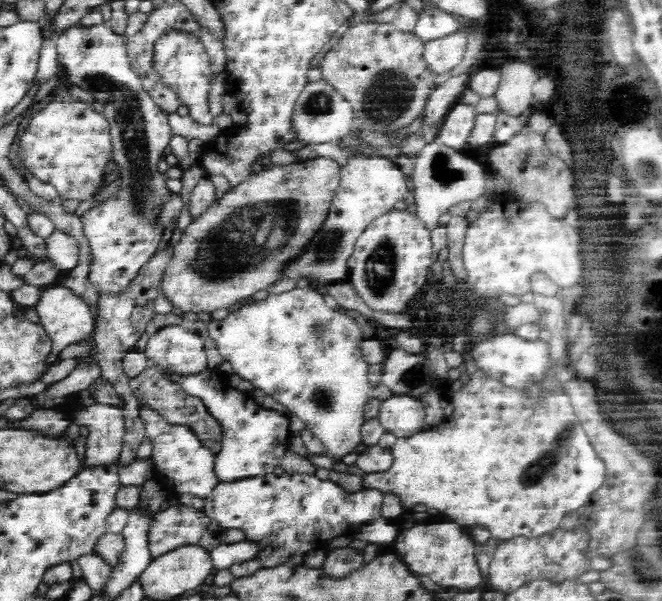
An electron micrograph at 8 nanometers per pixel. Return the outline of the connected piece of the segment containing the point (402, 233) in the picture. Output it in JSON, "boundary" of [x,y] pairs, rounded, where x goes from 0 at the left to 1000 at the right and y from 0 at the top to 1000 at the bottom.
{"boundary":[[[594,348],[568,363],[538,398],[535,416],[524,433],[523,466],[559,516],[604,522],[644,474],[651,439],[653,403],[640,369],[615,351]]]}

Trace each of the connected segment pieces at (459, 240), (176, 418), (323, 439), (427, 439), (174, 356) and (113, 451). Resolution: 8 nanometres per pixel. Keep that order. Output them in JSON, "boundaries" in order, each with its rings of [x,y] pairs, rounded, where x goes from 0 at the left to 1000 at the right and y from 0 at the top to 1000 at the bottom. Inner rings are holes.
{"boundaries":[[[[695,359],[683,361],[674,373],[678,414],[678,433],[675,436],[678,436],[683,456],[693,473],[704,471],[705,463],[705,453],[699,443],[698,416],[707,376],[704,363],[695,363]]],[[[233,607],[225,609],[211,626],[195,634],[196,647],[210,669],[221,679],[237,686],[251,704],[284,710],[302,730],[305,742],[316,745],[323,757],[334,747],[335,707],[331,699],[320,694],[320,687],[314,684],[314,677],[308,674],[304,662],[287,659],[272,642],[251,632],[240,612],[234,612]]],[[[444,479],[438,486],[408,489],[399,499],[384,499],[379,504],[372,504],[337,532],[320,531],[314,537],[311,556],[316,556],[326,567],[326,577],[332,584],[332,591],[338,594],[341,602],[347,602],[353,622],[358,622],[363,629],[376,632],[385,646],[397,649],[402,656],[423,667],[423,672],[432,676],[435,684],[446,686],[447,692],[456,697],[461,712],[468,714],[483,732],[489,759],[512,770],[520,759],[535,755],[535,745],[545,739],[545,709],[551,700],[550,682],[553,671],[559,664],[554,652],[562,642],[557,639],[556,629],[557,607],[545,591],[547,552],[544,552],[544,544],[532,532],[532,527],[523,526],[515,514],[500,514],[495,511],[489,501],[488,489],[480,489],[471,479]]],[[[719,616],[710,626],[710,632],[699,639],[695,649],[687,651],[680,659],[678,667],[683,671],[684,686],[668,700],[663,707],[654,709],[645,717],[634,717],[619,727],[603,727],[598,739],[592,740],[589,750],[594,759],[594,770],[583,785],[571,785],[569,789],[548,789],[547,799],[550,812],[568,812],[580,824],[595,822],[607,834],[609,845],[616,847],[628,839],[640,839],[647,845],[659,845],[668,855],[680,859],[678,865],[699,879],[715,872],[725,872],[740,884],[748,897],[757,900],[770,899],[778,892],[814,894],[846,875],[849,862],[861,850],[878,850],[882,837],[888,835],[888,827],[912,802],[914,775],[906,760],[900,759],[887,722],[878,710],[876,699],[870,699],[870,686],[864,686],[864,672],[858,672],[860,659],[843,659],[843,656],[831,656],[831,652],[814,652],[814,646],[804,646],[801,659],[782,652],[776,646],[767,646],[734,626],[730,619]],[[828,656],[825,662],[816,669],[816,659]]],[[[254,541],[227,557],[219,579],[219,591],[254,617],[263,617],[275,624],[295,621],[313,612],[313,596],[308,586],[307,557],[287,552],[273,541]]],[[[139,671],[116,679],[104,694],[115,707],[133,712],[125,780],[178,772],[189,724],[187,696],[178,677]]]]}

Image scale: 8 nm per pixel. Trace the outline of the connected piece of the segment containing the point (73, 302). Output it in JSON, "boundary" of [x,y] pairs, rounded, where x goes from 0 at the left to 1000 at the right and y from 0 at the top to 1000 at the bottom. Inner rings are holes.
{"boundary":[[[92,474],[65,479],[57,502],[50,509],[60,526],[60,539],[69,547],[79,567],[79,586],[73,592],[76,604],[89,597],[92,582],[106,572],[127,567],[142,551],[142,536],[136,511],[113,486]]]}

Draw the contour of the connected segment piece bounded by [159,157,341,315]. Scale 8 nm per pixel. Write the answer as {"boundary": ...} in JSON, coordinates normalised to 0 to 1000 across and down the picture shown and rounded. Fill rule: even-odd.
{"boundary":[[[485,261],[476,266],[465,266],[461,270],[450,270],[435,275],[409,273],[400,283],[381,288],[372,300],[366,300],[363,306],[355,311],[347,311],[317,346],[305,353],[302,359],[292,363],[289,371],[276,383],[276,391],[263,411],[263,423],[260,433],[255,433],[254,443],[249,446],[249,456],[242,469],[240,489],[260,507],[260,512],[272,516],[275,522],[293,519],[302,522],[305,519],[319,521],[332,512],[347,512],[355,502],[363,502],[367,496],[381,494],[391,484],[406,481],[414,476],[420,466],[431,463],[429,453],[434,453],[435,443],[444,433],[452,433],[459,419],[465,419],[465,409],[476,396],[480,384],[488,378],[494,366],[502,333],[508,319],[509,309],[515,300],[515,278],[502,263]]]}

